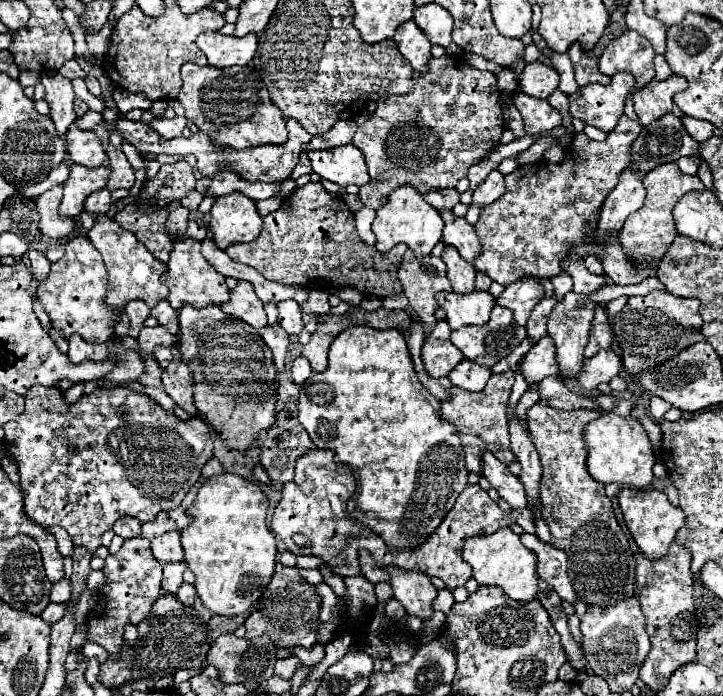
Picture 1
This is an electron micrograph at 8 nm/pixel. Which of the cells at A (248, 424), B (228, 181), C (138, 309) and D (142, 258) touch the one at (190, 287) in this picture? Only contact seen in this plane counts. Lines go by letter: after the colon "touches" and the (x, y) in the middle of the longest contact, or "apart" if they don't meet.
A: touches (197, 307)
B: apart
C: apart
D: touches (164, 282)

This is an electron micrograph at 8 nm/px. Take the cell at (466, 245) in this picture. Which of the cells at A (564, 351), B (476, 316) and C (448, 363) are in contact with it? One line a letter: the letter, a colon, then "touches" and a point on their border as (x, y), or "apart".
A: apart
B: apart
C: apart

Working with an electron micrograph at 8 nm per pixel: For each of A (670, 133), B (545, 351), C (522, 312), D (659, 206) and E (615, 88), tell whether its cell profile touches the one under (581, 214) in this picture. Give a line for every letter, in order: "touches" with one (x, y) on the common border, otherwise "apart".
A: touches (632, 145)
B: apart
C: touches (522, 278)
D: touches (629, 257)
E: touches (616, 124)

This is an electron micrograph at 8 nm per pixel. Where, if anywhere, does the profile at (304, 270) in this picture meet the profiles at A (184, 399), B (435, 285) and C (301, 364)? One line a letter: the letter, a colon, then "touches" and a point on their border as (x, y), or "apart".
A: apart
B: touches (398, 270)
C: apart

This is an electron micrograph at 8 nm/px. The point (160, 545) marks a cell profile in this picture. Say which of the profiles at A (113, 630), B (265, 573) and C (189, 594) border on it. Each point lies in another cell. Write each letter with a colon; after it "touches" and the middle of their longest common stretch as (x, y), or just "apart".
A: touches (154, 555)
B: touches (181, 546)
C: apart

